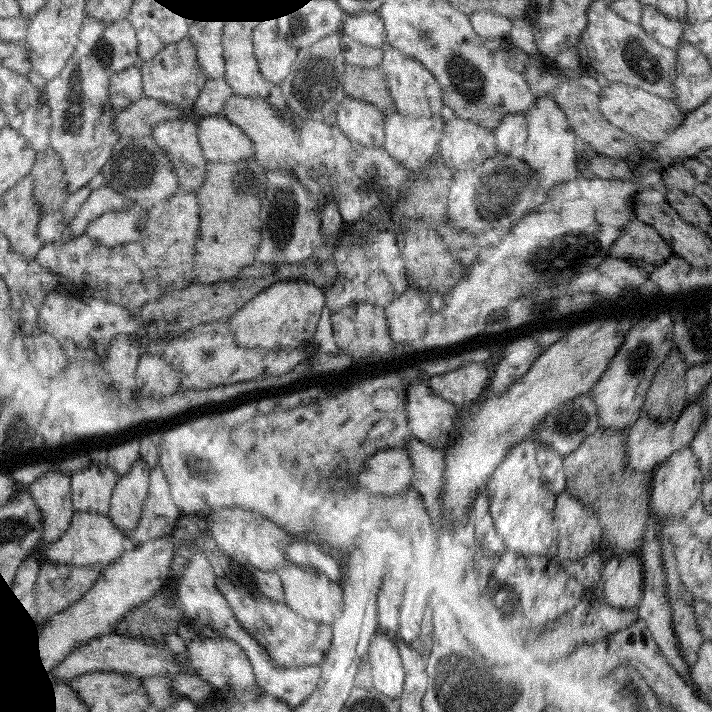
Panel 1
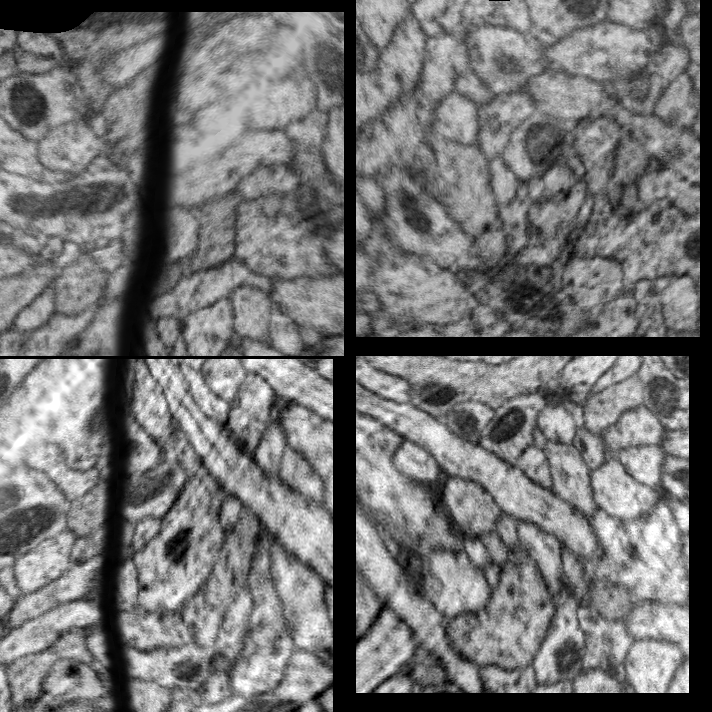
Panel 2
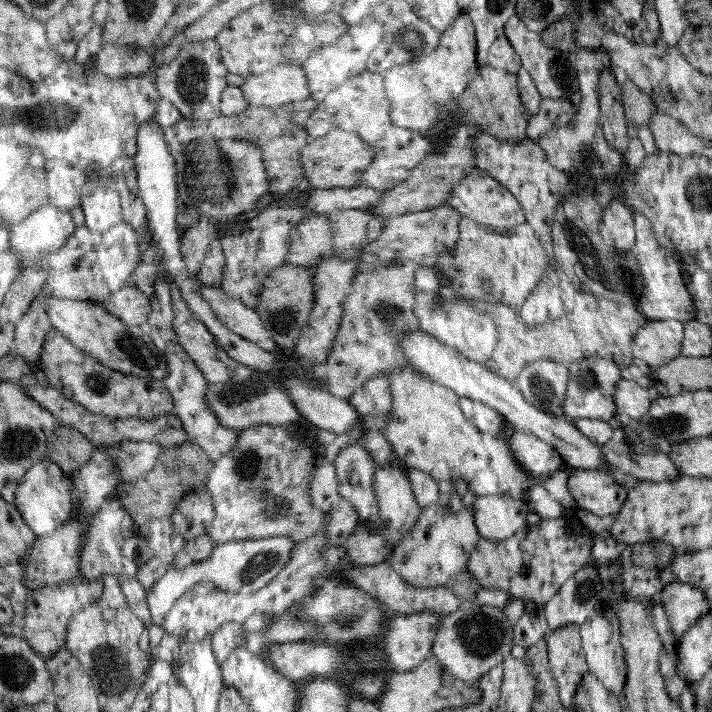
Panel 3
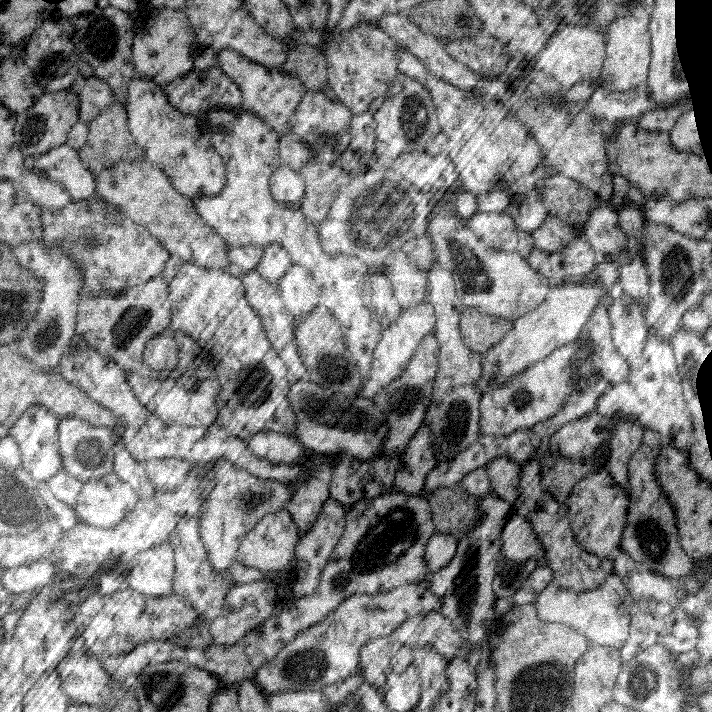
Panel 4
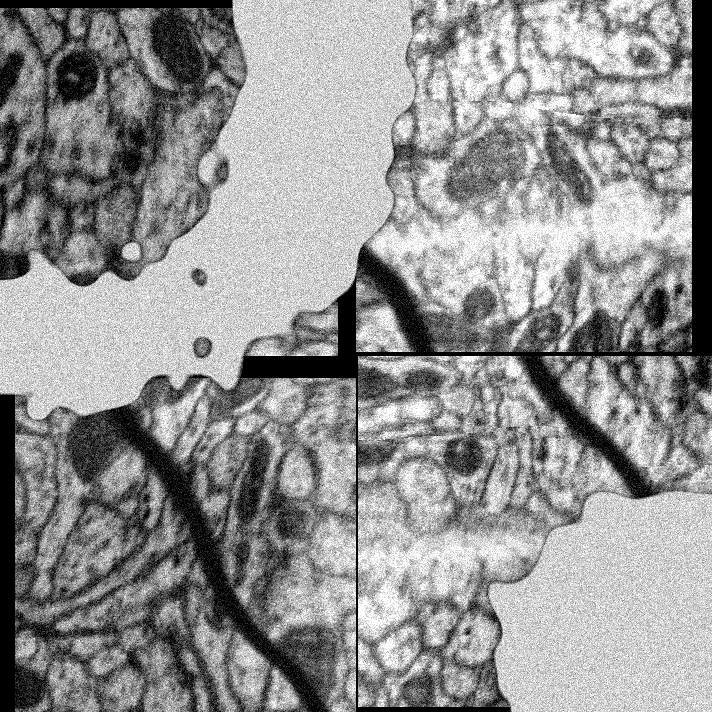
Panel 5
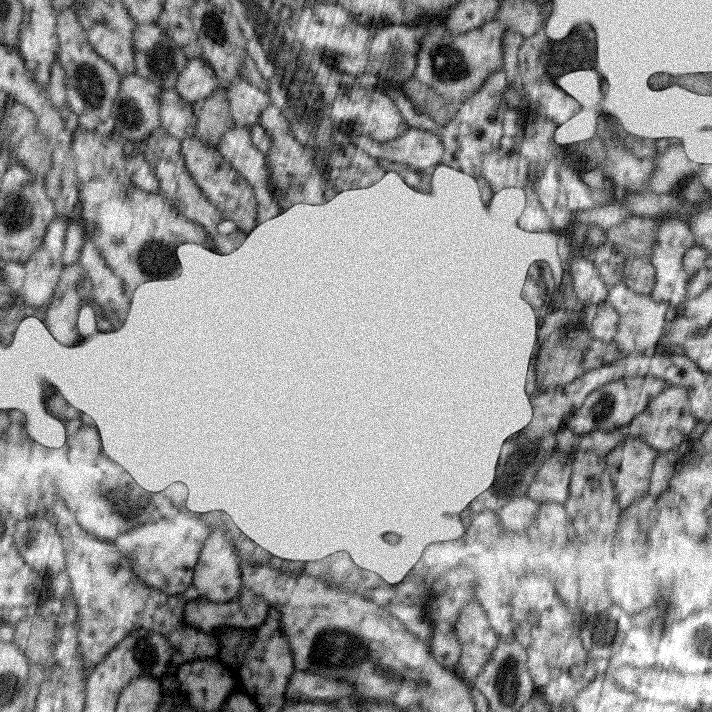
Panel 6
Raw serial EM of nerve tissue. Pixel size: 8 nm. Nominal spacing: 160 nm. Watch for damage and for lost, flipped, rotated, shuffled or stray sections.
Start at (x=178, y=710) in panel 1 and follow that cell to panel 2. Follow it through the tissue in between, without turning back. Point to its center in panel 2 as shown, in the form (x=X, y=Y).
(x=606, y=644)

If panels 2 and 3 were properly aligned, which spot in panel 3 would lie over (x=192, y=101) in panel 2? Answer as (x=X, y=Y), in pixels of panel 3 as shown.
(x=239, y=60)

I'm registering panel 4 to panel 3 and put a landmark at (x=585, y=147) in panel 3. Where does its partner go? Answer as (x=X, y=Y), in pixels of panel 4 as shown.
(x=14, y=199)

